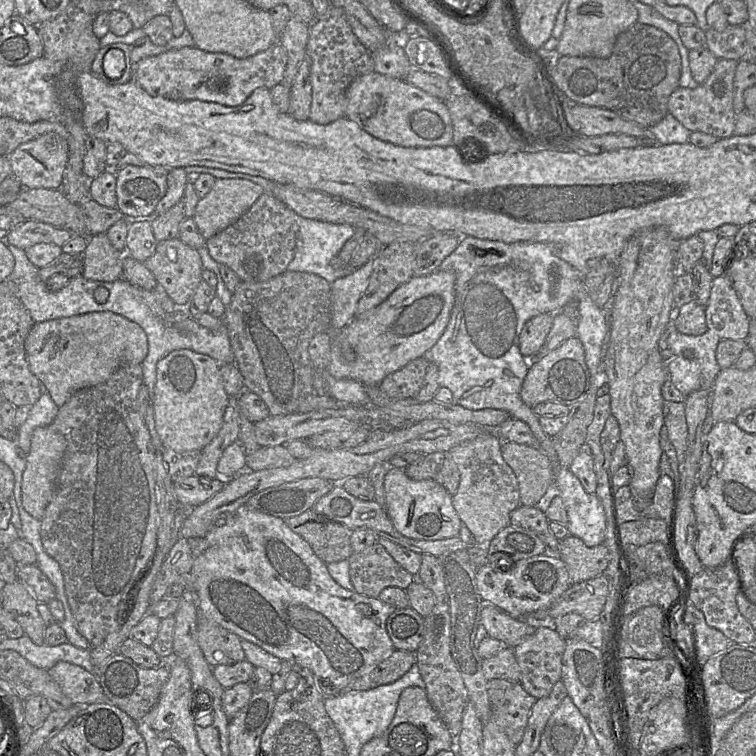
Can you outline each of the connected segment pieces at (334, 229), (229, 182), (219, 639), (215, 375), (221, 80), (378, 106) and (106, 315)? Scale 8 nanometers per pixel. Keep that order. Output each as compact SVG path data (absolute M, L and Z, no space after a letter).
M297 215L298 239L293 260L289 263L287 271L306 272L318 275L330 284L337 279L351 274L353 271L347 265L341 269L334 269L330 262L338 256L344 244L353 237L355 229L347 224L332 224L314 219L306 219Z
M216 179L210 192L201 198L196 206L193 220L205 240L212 238L246 213L257 199L264 194L264 189L249 180Z
M199 614L197 641L211 667L234 665L245 660L241 638Z
M187 349L173 351L158 361L152 405L155 429L163 447L176 452L201 452L219 433L230 398L222 384L220 366L221 364L213 358Z
M277 41L267 50L239 59L226 53L212 53L196 46L173 49L146 57L133 65L133 79L151 96L175 101L202 100L225 106L240 106L258 88L272 89L284 77L288 57Z
M370 72L356 78L347 89L345 118L357 123L371 136L391 144L407 148L430 148L453 146L453 127L448 108L440 100L405 80L394 79Z
M105 311L34 323L24 347L30 371L40 381L43 391L50 395L57 407L61 407L74 392L107 381L119 368L141 364L148 352L148 341L138 324Z

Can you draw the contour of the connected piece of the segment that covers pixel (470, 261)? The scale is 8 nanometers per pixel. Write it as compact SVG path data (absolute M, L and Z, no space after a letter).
M463 236L457 248L446 257L441 263L438 270L452 271L455 276L455 302L451 311L448 325L443 332L442 336L435 343L435 345L426 353L425 358L429 363L434 363L438 367L438 383L440 387L451 390L454 398L454 404L462 406L470 410L483 410L483 409L497 409L504 410L510 414L512 418L523 421L528 425L538 441L538 447L549 457L553 472L554 481L559 472L558 457L552 445L552 439L541 428L539 417L533 413L532 408L528 407L520 397L520 390L522 383L529 370L529 360L522 356L519 349L519 337L524 325L533 317L543 313L557 313L570 301L577 301L579 318L576 323L576 337L581 341L585 352L585 363L589 370L590 376L595 375L599 365L602 363L609 341L609 334L607 333L607 311L599 308L589 297L584 286L583 276L577 272L571 265L564 260L560 259L554 253L554 246L546 243L504 243L500 241L484 240L472 236Z

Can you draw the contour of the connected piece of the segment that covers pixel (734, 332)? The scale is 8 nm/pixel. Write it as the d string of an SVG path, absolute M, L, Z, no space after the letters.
M725 275L712 279L705 319L708 330L713 331L720 340L746 340L748 336L749 317Z

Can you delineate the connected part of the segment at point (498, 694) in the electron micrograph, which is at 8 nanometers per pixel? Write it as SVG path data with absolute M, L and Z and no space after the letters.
M505 679L487 680L492 716L514 745L524 735L536 698L518 682Z

